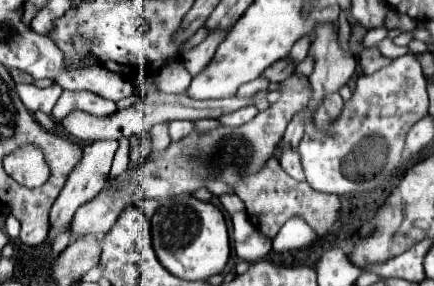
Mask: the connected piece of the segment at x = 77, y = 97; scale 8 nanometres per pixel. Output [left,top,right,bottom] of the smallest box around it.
[51,91,117,123]

